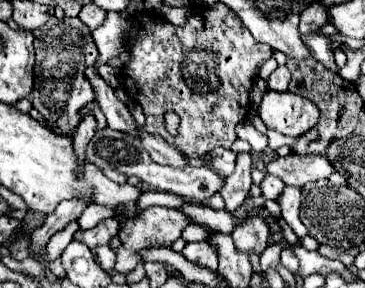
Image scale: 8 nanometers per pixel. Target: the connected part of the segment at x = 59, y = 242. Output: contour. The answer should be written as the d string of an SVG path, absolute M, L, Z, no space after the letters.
M70 222L64 230L56 232L56 234L50 238L50 242L48 242L48 246L46 246L46 252L48 252L46 256L48 256L48 260L60 258L62 250L72 242L72 236L74 236L76 230L78 230L78 224L76 224L76 222Z

